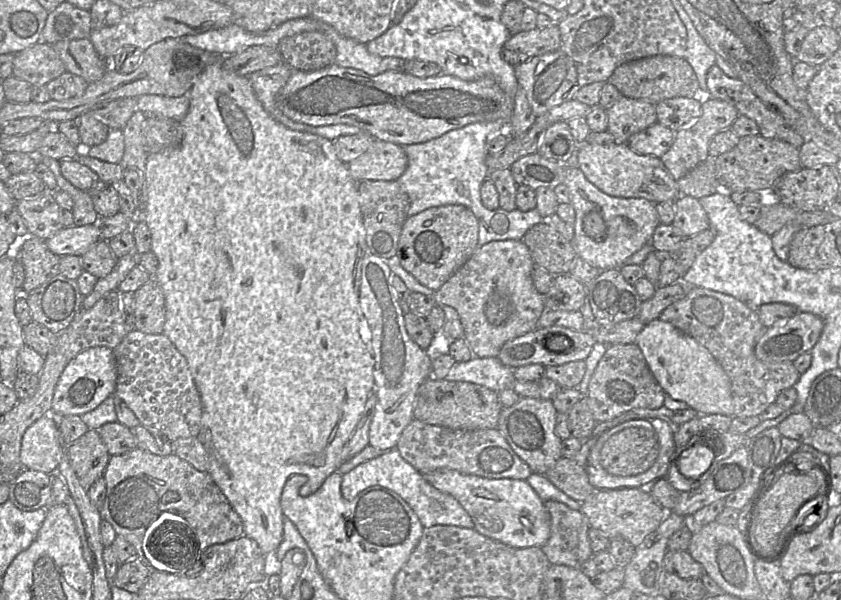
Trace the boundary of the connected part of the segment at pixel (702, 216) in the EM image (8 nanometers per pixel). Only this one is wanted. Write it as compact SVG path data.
M679 196L676 214L671 223L678 235L690 238L710 228L708 216L699 200L691 196Z

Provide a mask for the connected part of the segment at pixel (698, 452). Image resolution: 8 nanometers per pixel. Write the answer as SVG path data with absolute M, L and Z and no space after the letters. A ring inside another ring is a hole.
M688 442L682 447L683 451L675 459L676 466L680 473L689 479L696 479L711 466L714 454L711 447L704 442Z

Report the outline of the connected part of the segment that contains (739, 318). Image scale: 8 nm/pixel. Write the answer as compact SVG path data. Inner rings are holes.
M694 287L684 298L668 306L659 317L660 320L669 322L683 333L693 337L707 348L723 367L731 381L734 416L737 417L758 416L769 405L776 402L776 398L781 391L793 387L801 375L793 362L769 363L756 357L754 352L755 345L767 329L760 322L756 310L732 296L705 288Z

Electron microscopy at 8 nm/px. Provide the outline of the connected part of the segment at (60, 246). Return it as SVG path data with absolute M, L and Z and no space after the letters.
M92 224L63 227L45 241L49 250L58 256L82 256L99 240L99 229Z

